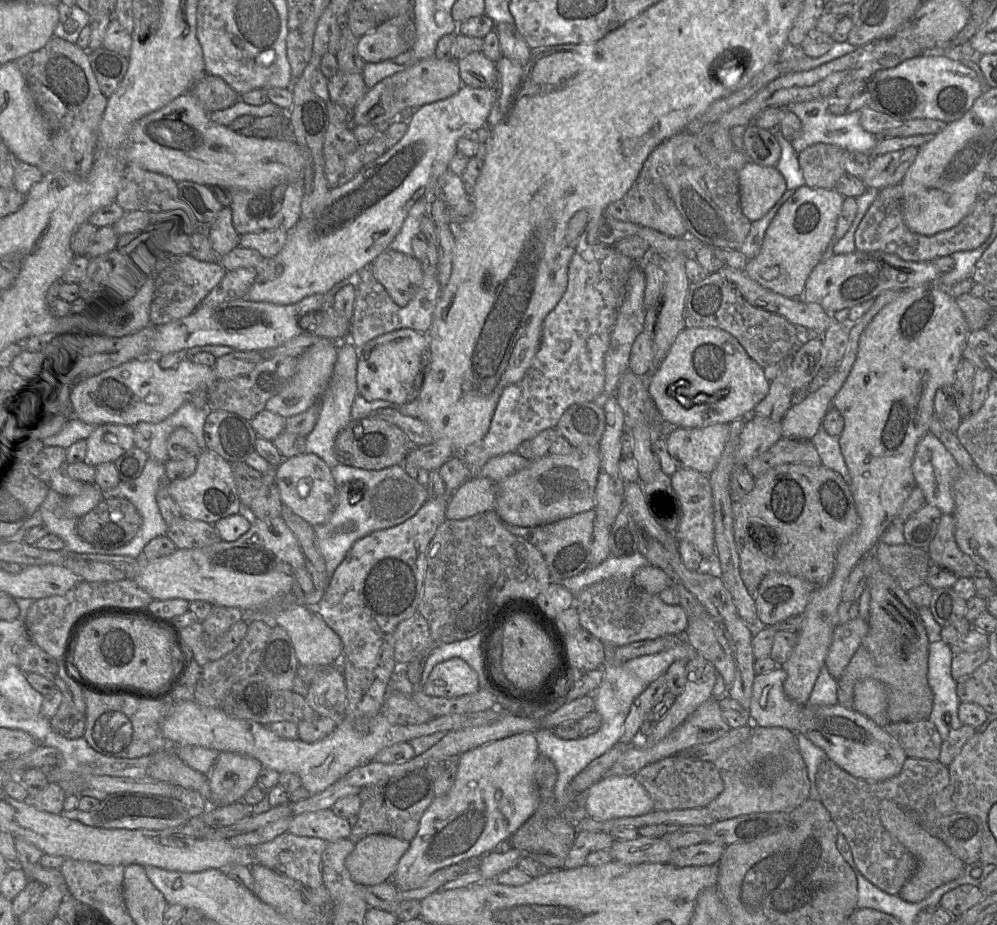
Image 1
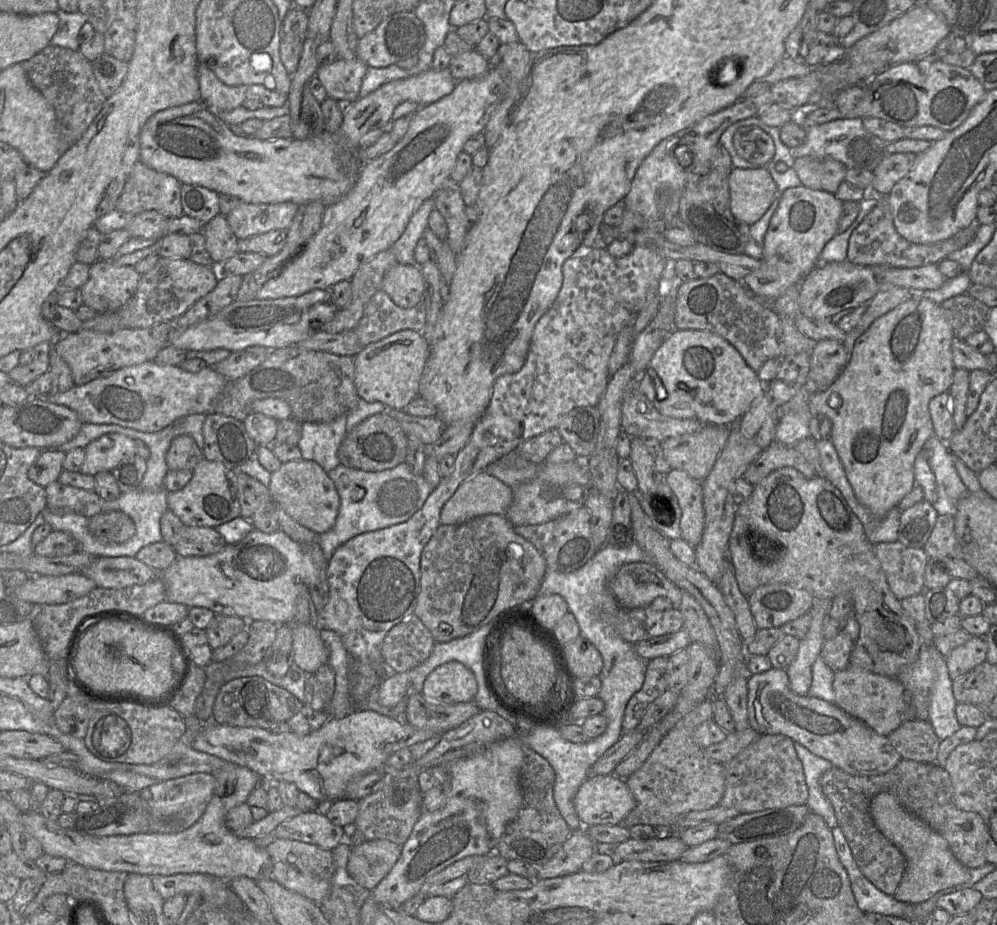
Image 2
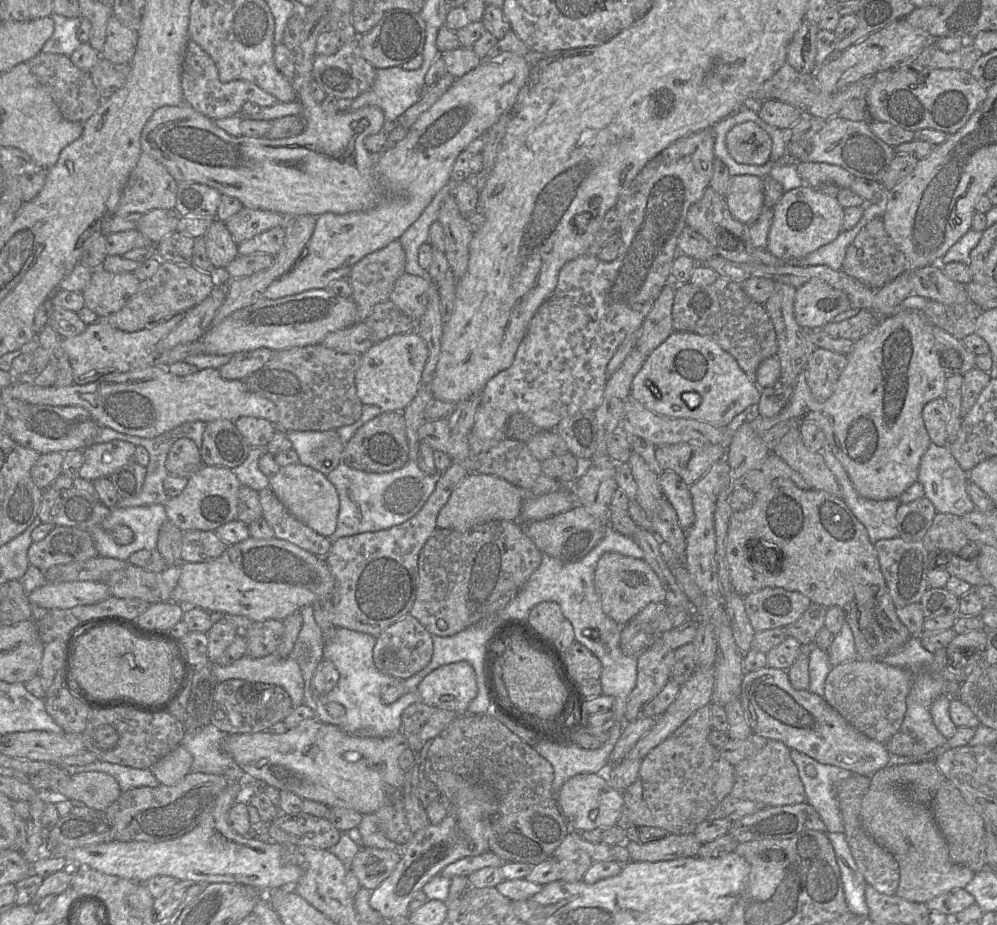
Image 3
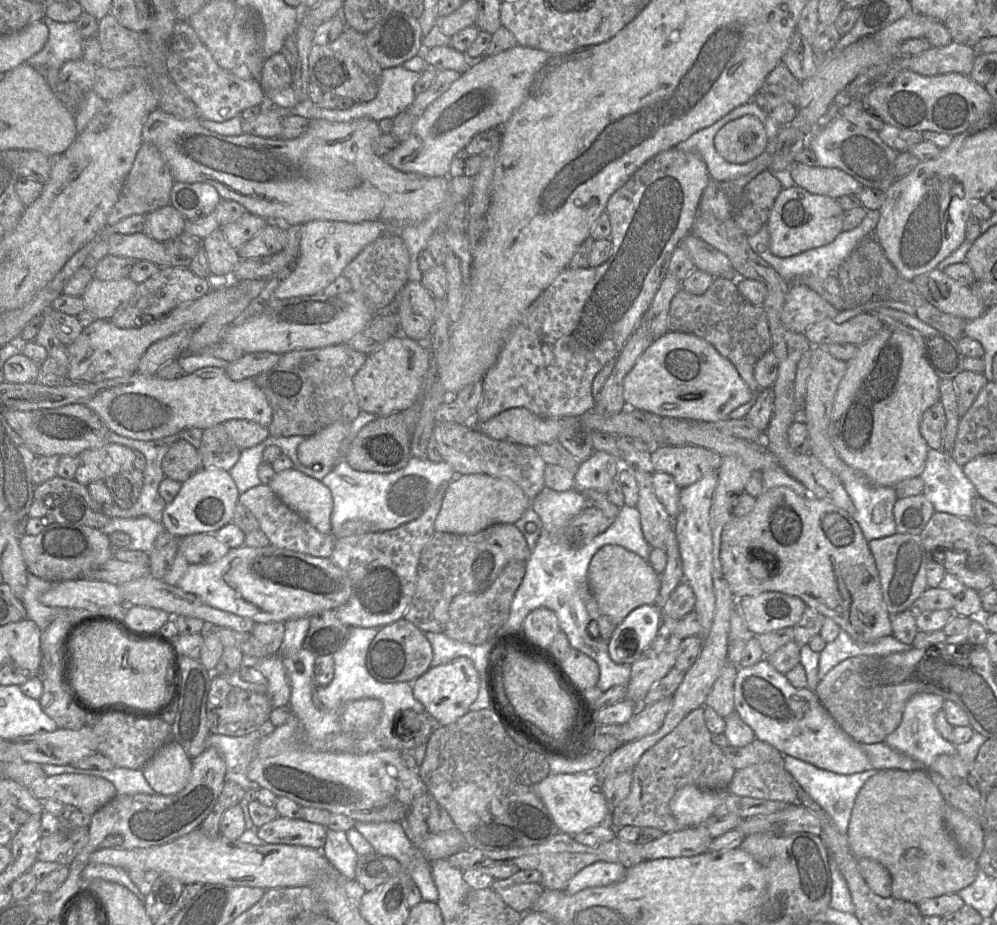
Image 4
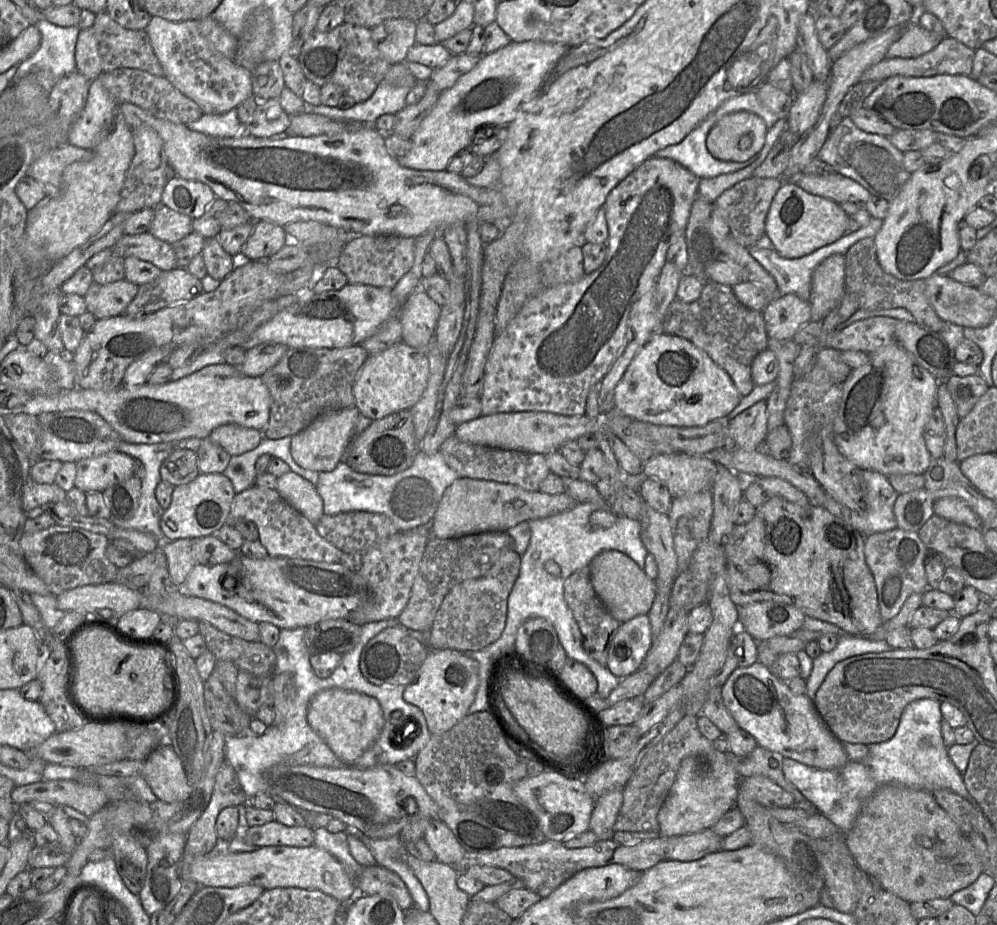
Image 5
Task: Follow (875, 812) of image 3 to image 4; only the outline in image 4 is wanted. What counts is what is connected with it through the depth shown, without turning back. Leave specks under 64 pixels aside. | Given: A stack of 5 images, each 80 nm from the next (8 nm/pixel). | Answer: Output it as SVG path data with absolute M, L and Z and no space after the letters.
M925 769L881 770L870 778L858 794L847 834L857 859L868 858L882 864L892 879L892 897L919 904L925 899L955 894L972 884L980 870L978 862L963 854L947 829L945 800Z

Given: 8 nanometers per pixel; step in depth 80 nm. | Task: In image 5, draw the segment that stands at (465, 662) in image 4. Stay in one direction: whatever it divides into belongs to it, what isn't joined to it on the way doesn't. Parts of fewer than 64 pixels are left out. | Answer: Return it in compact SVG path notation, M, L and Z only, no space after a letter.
M428 647L425 660L414 679L405 686L402 697L405 702L417 706L423 712L431 735L441 734L468 714L478 688L478 674L478 662L465 653Z

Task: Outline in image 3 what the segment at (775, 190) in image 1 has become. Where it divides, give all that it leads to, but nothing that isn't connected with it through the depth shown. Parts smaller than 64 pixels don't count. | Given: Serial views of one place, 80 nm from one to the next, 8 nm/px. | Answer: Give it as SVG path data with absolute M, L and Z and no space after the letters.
M747 174L730 176L725 197L732 217L752 224L763 211L763 178Z

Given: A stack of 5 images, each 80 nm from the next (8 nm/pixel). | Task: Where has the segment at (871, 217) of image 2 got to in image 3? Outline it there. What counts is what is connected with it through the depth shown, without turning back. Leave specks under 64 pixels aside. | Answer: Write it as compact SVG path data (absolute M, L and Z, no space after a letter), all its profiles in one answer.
M882 218L870 221L860 230L849 246L842 266L844 273L874 291L897 278L906 270L909 270L909 263L903 252L897 248L887 234Z

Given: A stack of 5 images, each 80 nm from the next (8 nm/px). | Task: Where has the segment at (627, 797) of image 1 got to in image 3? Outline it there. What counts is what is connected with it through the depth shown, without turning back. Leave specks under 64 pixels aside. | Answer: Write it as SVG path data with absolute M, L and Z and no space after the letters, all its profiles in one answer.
M582 773L571 777L562 785L556 794L556 802L570 829L585 832L616 824L623 807L623 791L612 788L606 780L606 775Z

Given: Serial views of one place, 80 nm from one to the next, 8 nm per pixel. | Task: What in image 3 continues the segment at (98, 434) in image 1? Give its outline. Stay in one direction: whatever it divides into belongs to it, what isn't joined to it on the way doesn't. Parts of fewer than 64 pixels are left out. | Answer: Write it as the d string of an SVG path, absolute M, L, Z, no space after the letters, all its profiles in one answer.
M122 440L94 443L83 450L78 477L94 481L109 478L120 467L135 461L135 445Z

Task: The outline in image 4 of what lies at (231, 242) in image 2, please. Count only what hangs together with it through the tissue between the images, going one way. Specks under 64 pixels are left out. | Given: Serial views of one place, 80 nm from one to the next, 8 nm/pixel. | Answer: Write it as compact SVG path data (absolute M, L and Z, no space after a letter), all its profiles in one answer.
M222 228L213 231L201 243L207 255L211 273L217 276L231 276L242 259L238 250L228 243Z

